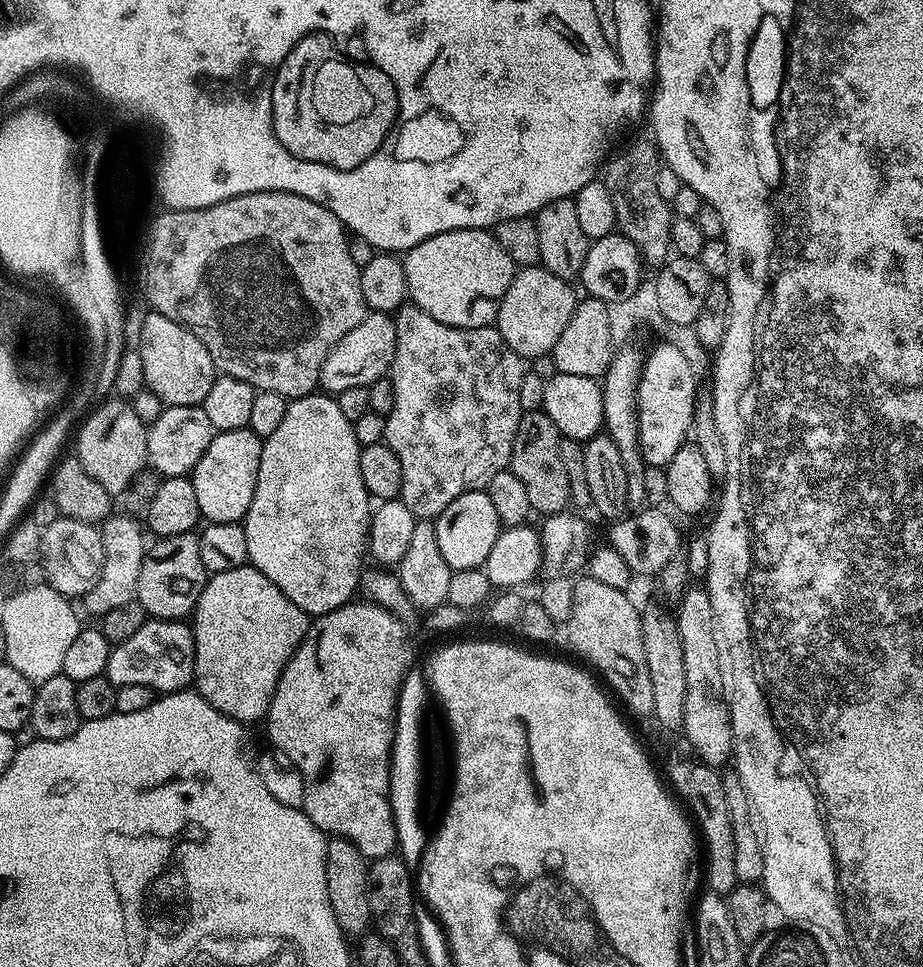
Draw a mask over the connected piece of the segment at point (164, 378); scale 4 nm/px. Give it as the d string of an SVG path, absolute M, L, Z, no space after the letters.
M154 311L140 324L142 374L147 391L158 394L166 406L200 406L210 386L216 381L218 369L213 364L206 346L184 324L174 322Z

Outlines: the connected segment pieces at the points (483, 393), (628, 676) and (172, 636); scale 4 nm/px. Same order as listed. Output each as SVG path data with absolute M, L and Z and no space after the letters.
M406 302L395 313L396 345L390 369L394 386L394 410L384 421L384 443L398 454L402 466L400 500L417 520L435 521L437 516L467 492L487 489L494 474L511 465L514 434L521 418L518 390L526 371L526 361L502 338L494 326L455 328L438 322L426 310Z
M581 575L575 586L574 610L566 625L569 646L585 660L585 665L593 664L604 675L603 683L620 695L621 702L634 715L651 717L654 686L650 682L650 669L646 667L641 609L636 609L635 602L627 596L629 593L625 589L611 588L590 575Z
M148 618L136 634L131 635L121 644L115 645L108 659L108 681L114 685L133 684L146 686L156 694L167 694L187 689L193 683L192 667L196 661L194 638L191 627L184 620L153 620Z

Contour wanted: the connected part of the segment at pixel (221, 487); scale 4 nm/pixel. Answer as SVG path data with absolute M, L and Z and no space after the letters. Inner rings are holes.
M249 427L229 432L216 432L213 435L210 446L206 446L206 454L202 454L202 458L190 473L194 494L198 497L198 510L207 523L234 522L239 524L243 521L244 515L250 510L250 502L254 502L254 490L258 486L258 466L263 449L264 440L255 436Z

